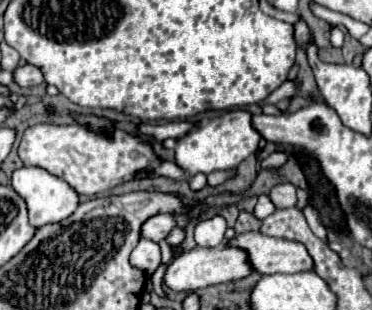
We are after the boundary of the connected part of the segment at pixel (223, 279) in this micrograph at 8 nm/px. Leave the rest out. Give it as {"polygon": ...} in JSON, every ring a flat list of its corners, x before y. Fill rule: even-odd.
{"polygon":[[227,239,213,247,213,249,203,249,203,247,195,247,183,255,179,255,167,269,163,281,167,287,171,287,173,291,197,291,201,287,209,287,209,285,219,285,219,283,229,283,229,281,237,281,243,279,247,275,253,273,253,265,249,261,249,255,243,247,235,247,231,245]]}

